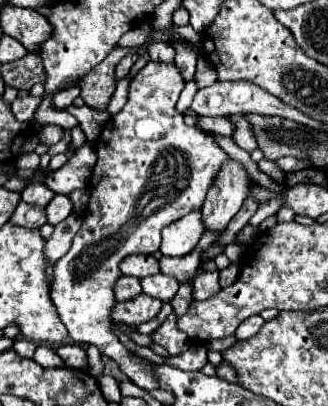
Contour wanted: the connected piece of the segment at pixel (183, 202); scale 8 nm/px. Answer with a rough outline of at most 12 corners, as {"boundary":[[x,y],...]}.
{"boundary":[[149,61],[103,127],[51,299],[141,389],[113,333],[119,263],[199,211],[229,155]]}

